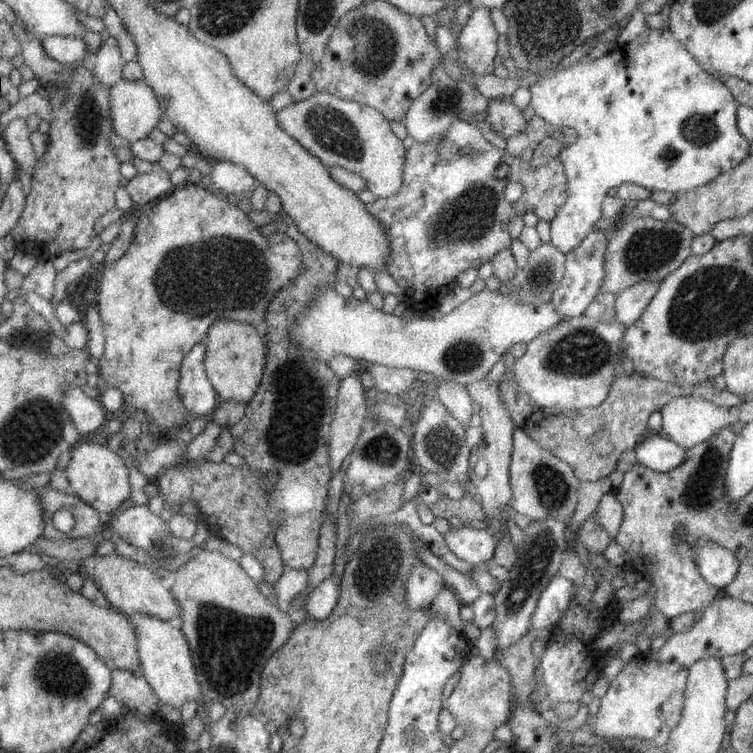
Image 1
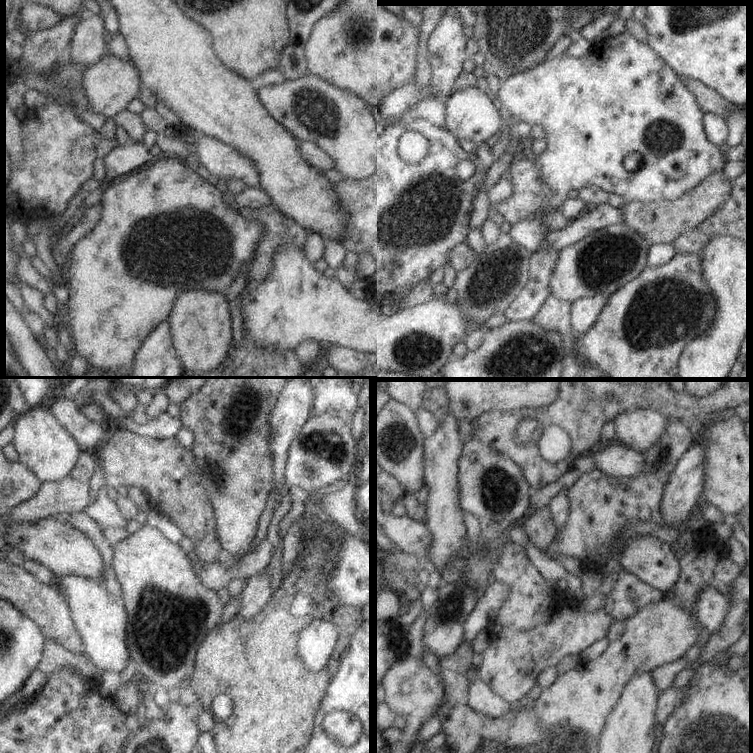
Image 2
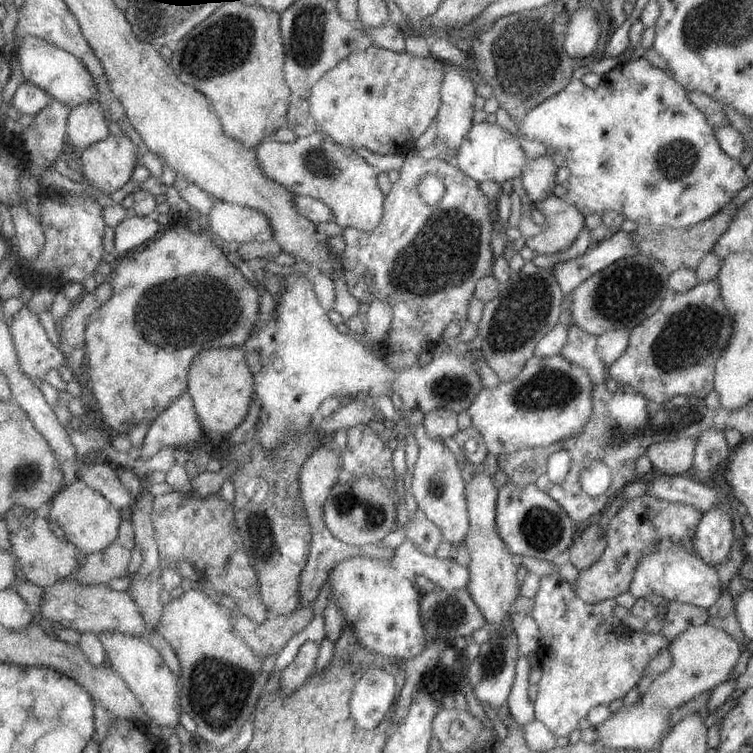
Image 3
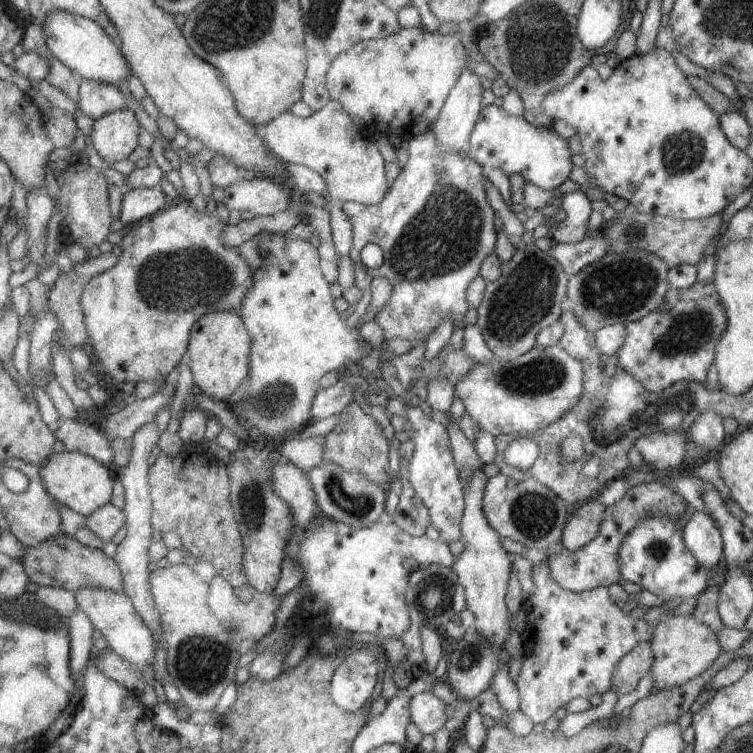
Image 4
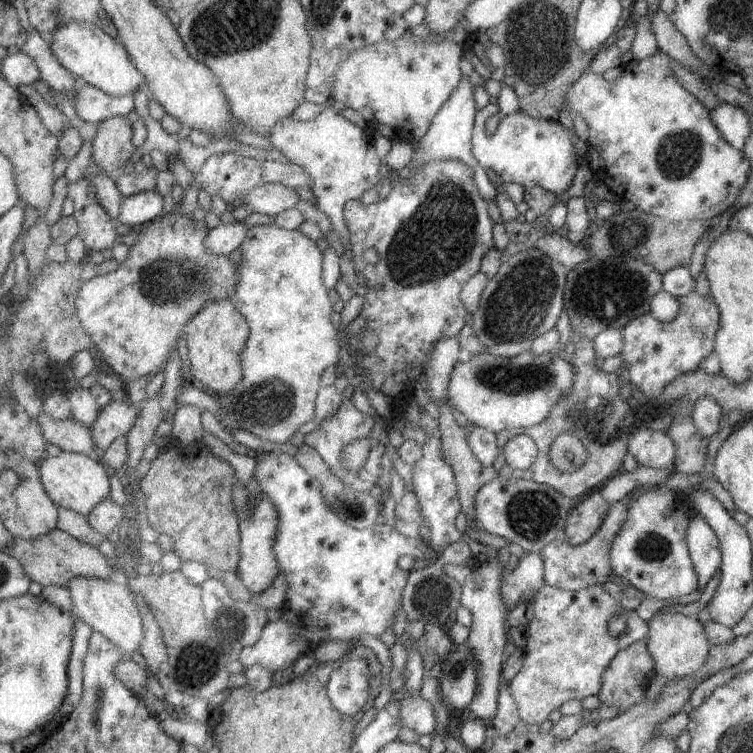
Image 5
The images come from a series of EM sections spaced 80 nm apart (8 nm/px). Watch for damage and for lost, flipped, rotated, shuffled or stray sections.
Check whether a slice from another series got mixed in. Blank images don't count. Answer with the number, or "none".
none

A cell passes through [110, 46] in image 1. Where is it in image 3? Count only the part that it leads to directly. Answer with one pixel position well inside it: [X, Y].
[85, 125]

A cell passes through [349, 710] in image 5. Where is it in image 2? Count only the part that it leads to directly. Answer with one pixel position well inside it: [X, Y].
[315, 645]

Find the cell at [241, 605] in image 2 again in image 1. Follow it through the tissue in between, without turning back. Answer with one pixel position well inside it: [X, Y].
[321, 602]

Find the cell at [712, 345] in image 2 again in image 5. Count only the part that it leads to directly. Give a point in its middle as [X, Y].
[750, 326]

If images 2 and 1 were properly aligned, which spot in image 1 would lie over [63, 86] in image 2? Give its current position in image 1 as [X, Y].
[81, 121]

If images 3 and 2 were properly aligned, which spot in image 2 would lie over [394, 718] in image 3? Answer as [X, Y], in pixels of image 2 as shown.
[335, 669]

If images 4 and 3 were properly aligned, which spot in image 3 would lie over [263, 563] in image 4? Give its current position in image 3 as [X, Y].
[272, 590]

